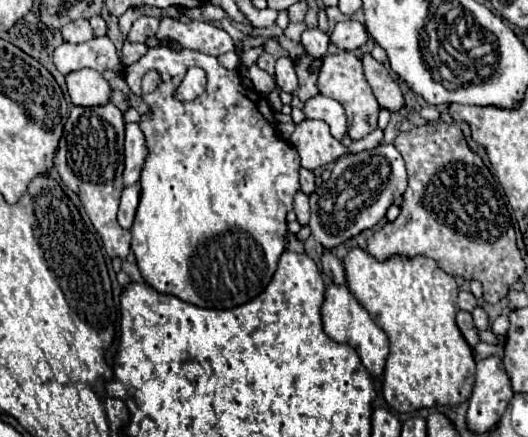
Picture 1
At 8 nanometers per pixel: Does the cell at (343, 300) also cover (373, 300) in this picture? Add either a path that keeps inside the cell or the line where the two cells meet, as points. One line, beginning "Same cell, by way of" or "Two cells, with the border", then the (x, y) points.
Two cells, with the border (346, 285), (349, 292), (369, 312), (375, 324), (387, 334), (389, 339), (389, 357), (387, 358), (381, 378)

